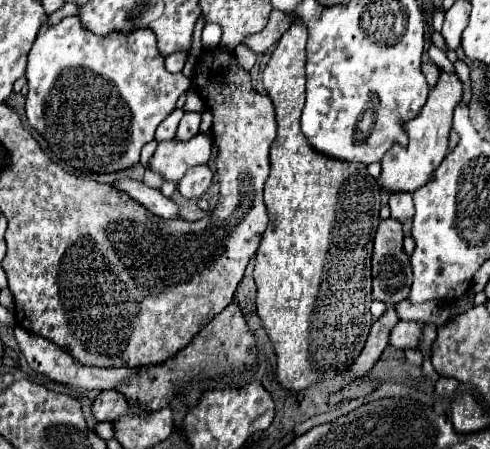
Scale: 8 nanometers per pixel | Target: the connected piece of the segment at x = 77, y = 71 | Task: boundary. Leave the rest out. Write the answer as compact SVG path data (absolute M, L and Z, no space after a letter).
M64 17L58 25L54 27L46 27L42 25L42 29L38 31L38 37L30 49L30 55L28 55L28 69L26 69L26 79L28 79L28 95L26 95L26 117L28 117L28 123L48 141L50 149L54 151L56 157L60 157L66 165L82 171L82 173L88 173L88 175L94 175L94 173L120 173L120 171L126 171L134 165L138 165L138 159L140 159L140 149L154 139L154 133L158 129L158 125L176 109L176 101L178 97L190 89L190 79L184 77L182 73L168 73L164 69L164 55L158 51L158 43L156 43L156 37L150 29L134 29L134 31L112 31L108 35L96 35L88 29L84 29L80 17Z

